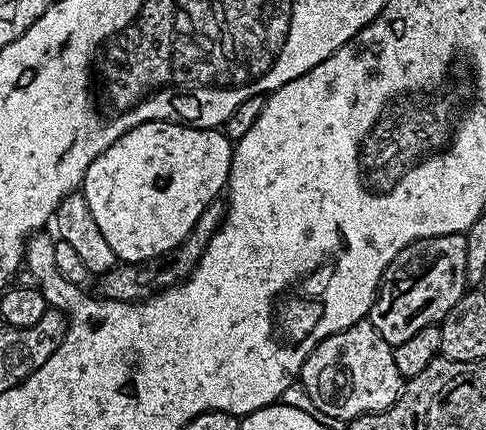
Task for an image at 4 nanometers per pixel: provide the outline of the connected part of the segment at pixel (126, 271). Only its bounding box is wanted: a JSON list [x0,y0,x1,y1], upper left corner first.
[99,201,226,302]

